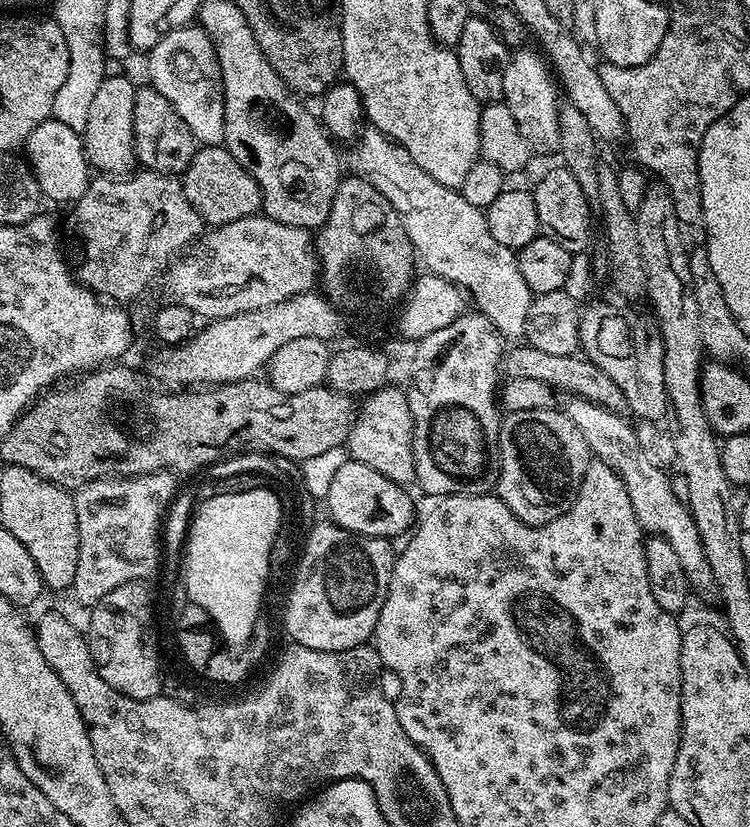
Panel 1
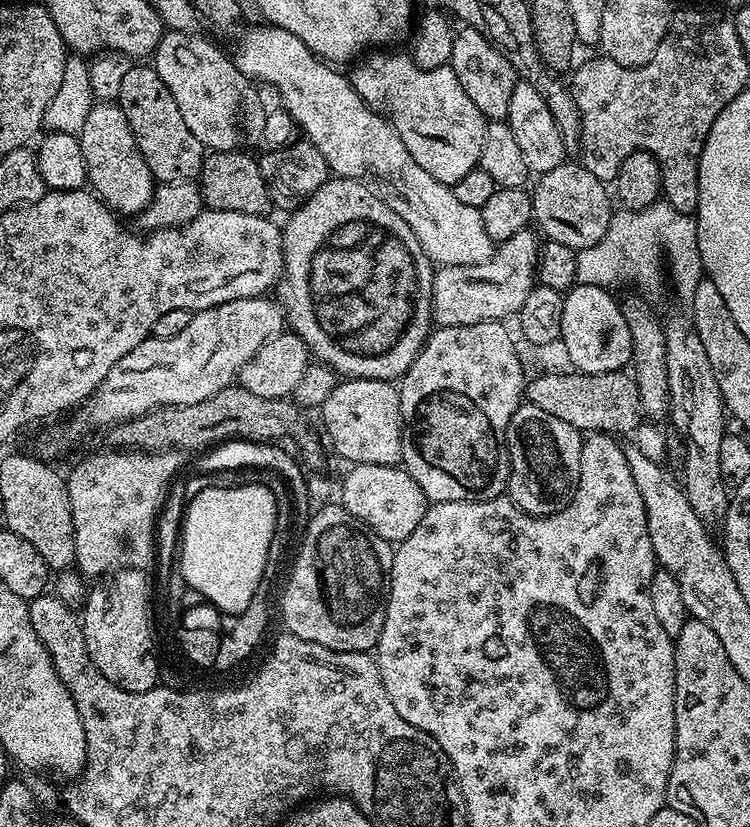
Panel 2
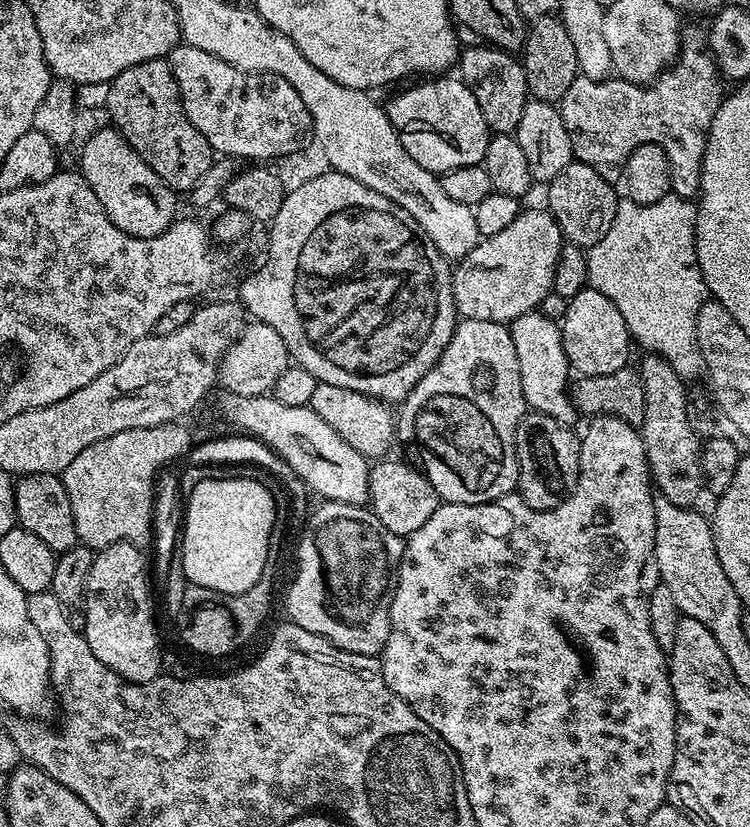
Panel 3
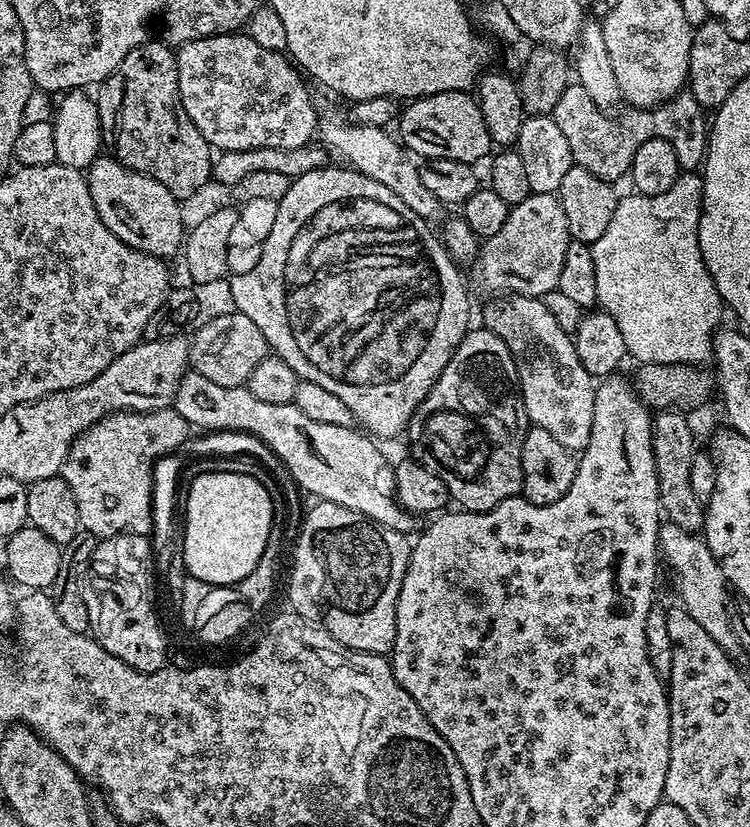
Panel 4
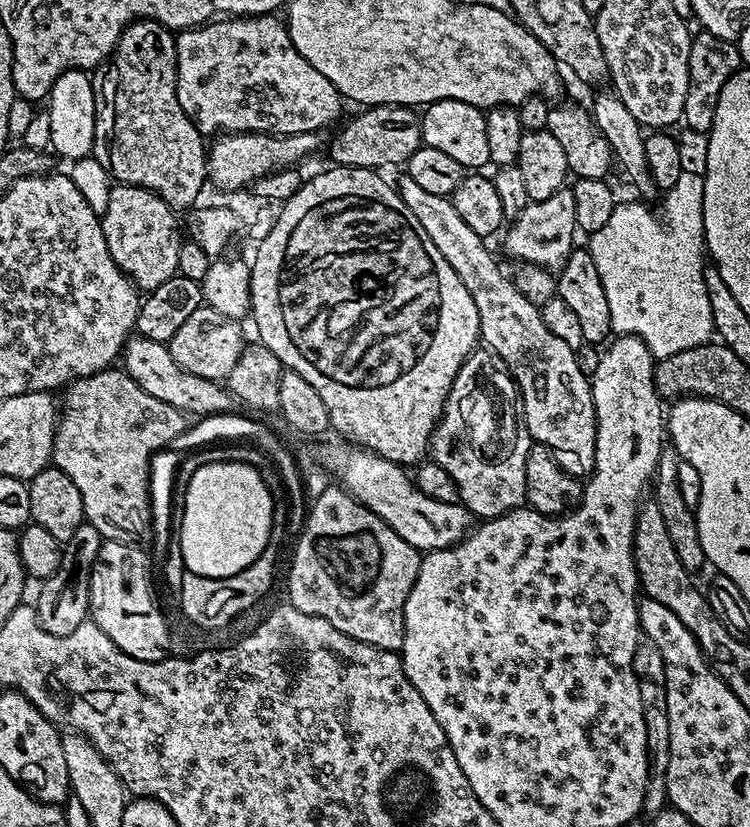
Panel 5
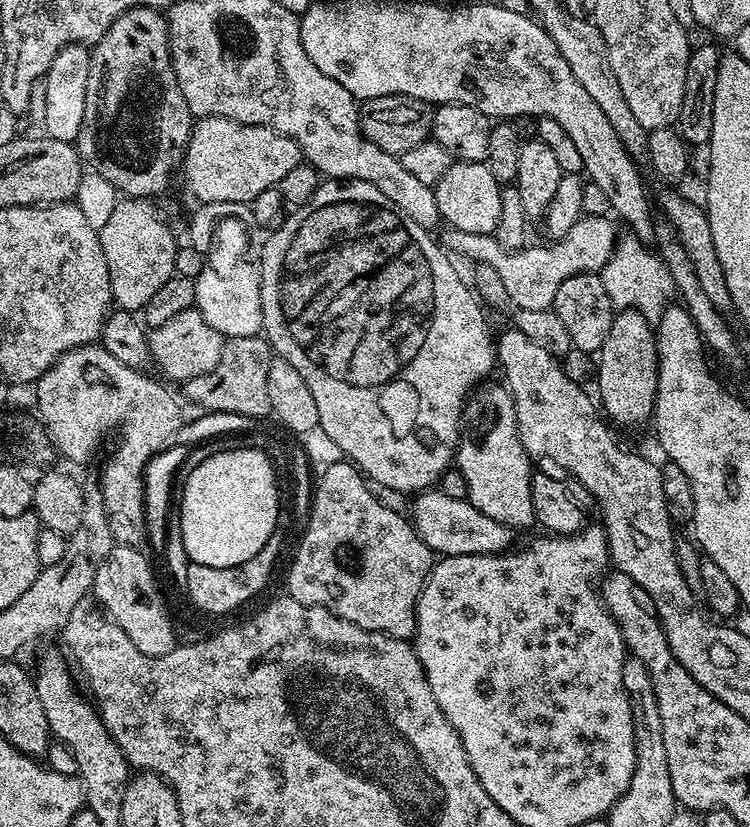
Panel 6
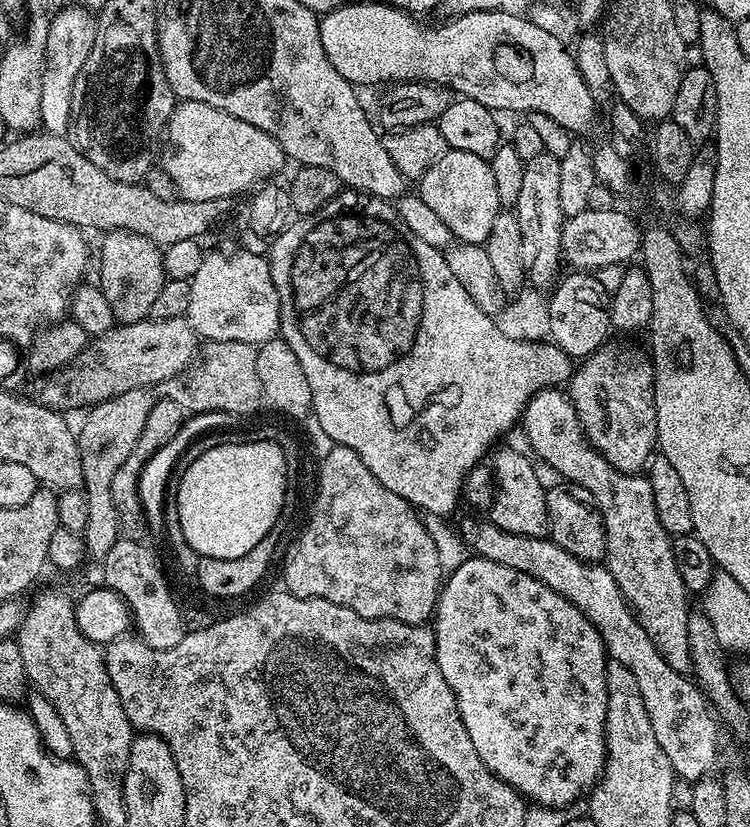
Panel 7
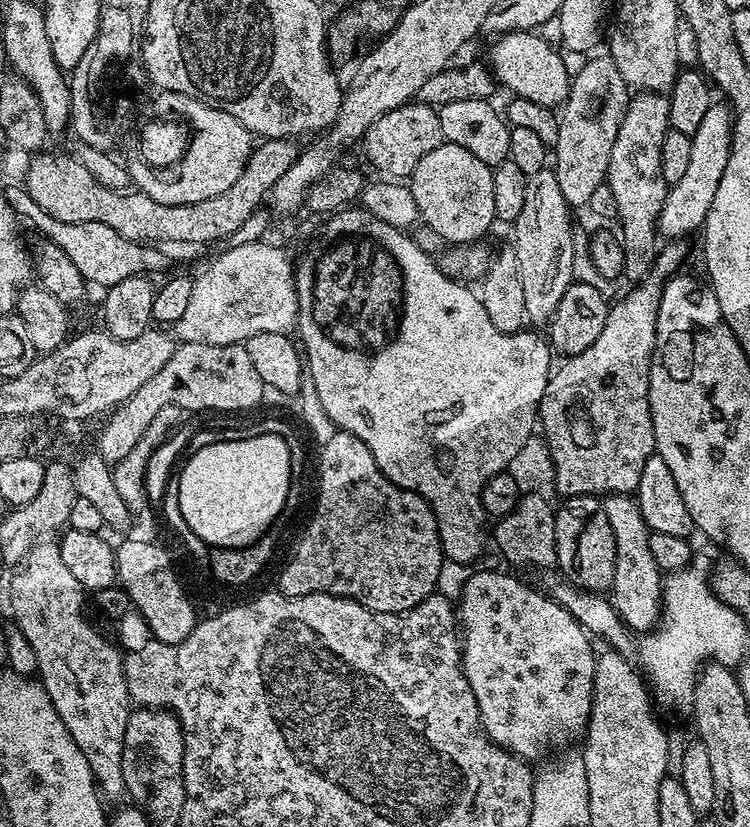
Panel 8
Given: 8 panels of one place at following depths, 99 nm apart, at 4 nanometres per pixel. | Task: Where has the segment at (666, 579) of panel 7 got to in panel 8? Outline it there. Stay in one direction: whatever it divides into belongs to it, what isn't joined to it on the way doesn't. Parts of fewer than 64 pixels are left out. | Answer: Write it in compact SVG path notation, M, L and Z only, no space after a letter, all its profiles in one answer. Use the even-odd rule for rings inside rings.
M613 494L603 497L606 518L610 518L610 530L614 530L616 561L614 562L614 582L610 589L610 599L614 610L633 633L643 634L657 623L662 612L664 580L654 554L650 554L648 523L640 513L635 499L628 494Z

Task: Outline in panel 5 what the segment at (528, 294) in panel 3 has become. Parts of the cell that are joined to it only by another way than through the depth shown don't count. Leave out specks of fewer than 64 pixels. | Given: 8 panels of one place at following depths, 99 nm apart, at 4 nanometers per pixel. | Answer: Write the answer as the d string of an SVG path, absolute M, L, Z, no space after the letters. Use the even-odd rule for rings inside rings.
M571 187L560 188L550 198L529 202L507 225L503 236L505 250L521 265L532 265L547 270L563 268L577 243L576 236L578 237Z

